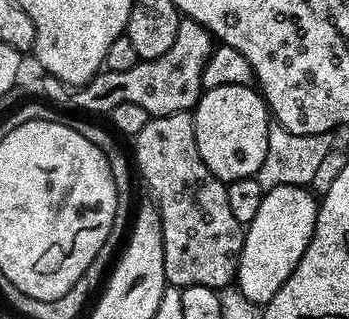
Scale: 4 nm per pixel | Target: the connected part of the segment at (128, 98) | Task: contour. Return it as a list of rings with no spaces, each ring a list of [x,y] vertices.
[[[183,19],[179,23],[179,35],[175,35],[175,43],[171,43],[171,48],[167,51],[163,51],[163,55],[159,55],[155,59],[151,59],[150,61],[138,60],[137,65],[135,67],[131,67],[131,71],[111,71],[110,69],[105,69],[104,71],[97,74],[97,76],[92,77],[92,79],[86,83],[86,85],[64,85],[62,81],[59,79],[55,79],[54,77],[45,75],[42,76],[41,81],[41,89],[46,93],[47,96],[50,97],[48,100],[52,102],[54,106],[62,107],[61,105],[66,105],[67,108],[73,109],[69,111],[80,111],[85,115],[97,115],[93,113],[101,113],[101,115],[108,115],[115,107],[119,107],[119,103],[139,103],[139,107],[143,107],[146,111],[149,112],[150,117],[162,117],[163,115],[171,115],[172,113],[184,113],[186,111],[192,110],[193,106],[197,104],[197,100],[200,99],[202,95],[202,87],[201,87],[201,76],[203,75],[203,67],[207,63],[207,59],[210,55],[213,54],[215,48],[215,38],[212,33],[209,32],[208,29],[204,29],[199,23],[195,23],[194,21],[190,21],[188,19]]]

